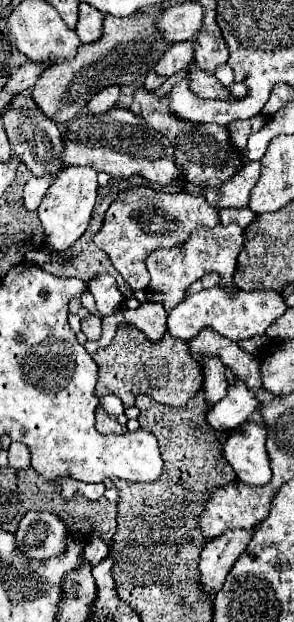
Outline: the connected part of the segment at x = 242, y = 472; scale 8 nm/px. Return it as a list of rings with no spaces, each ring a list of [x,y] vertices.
[[[244,421],[226,439],[222,455],[244,483],[264,485],[272,477],[264,443],[266,427],[254,421]]]

